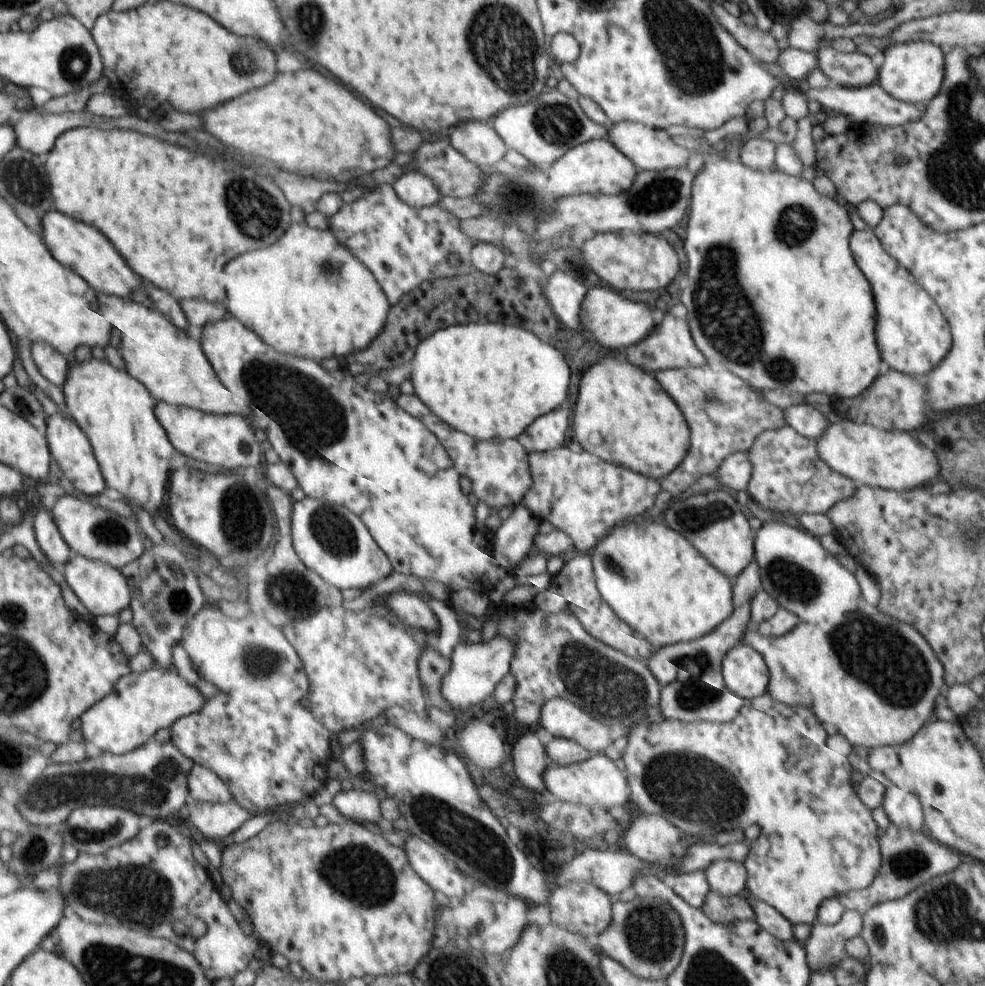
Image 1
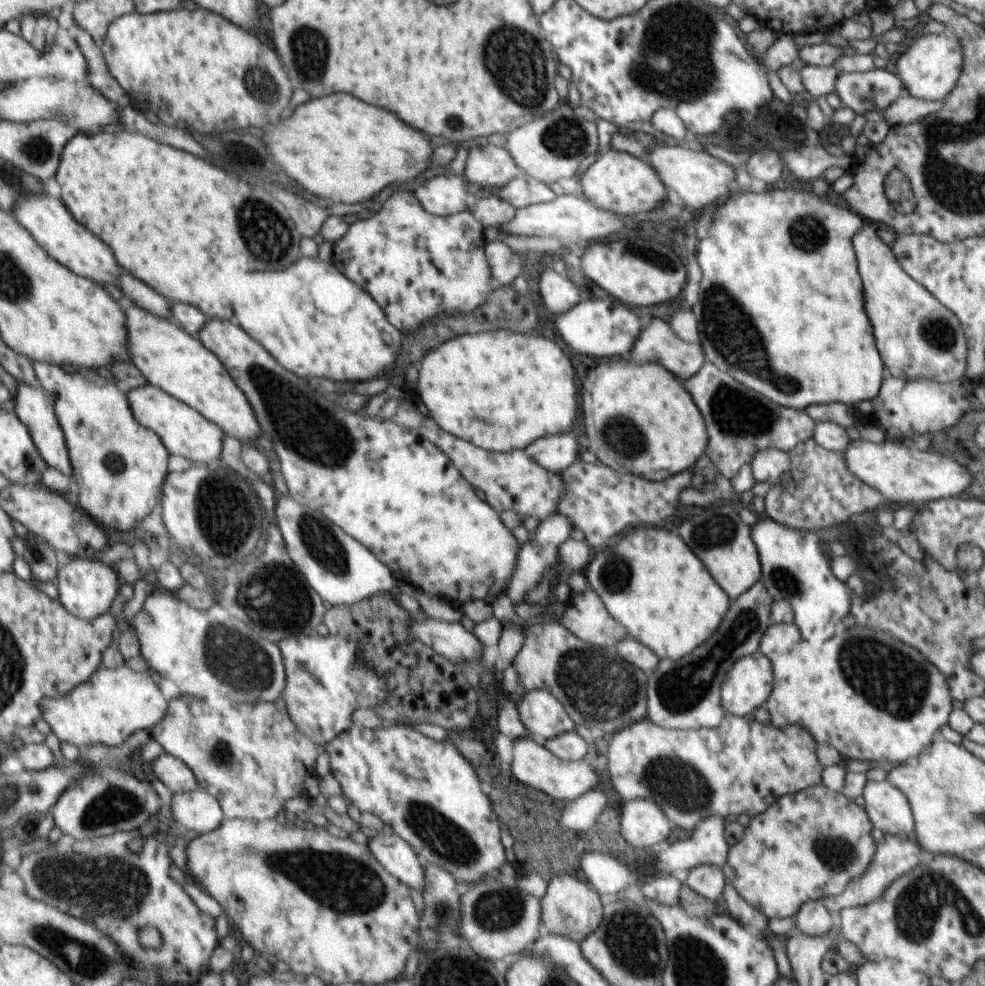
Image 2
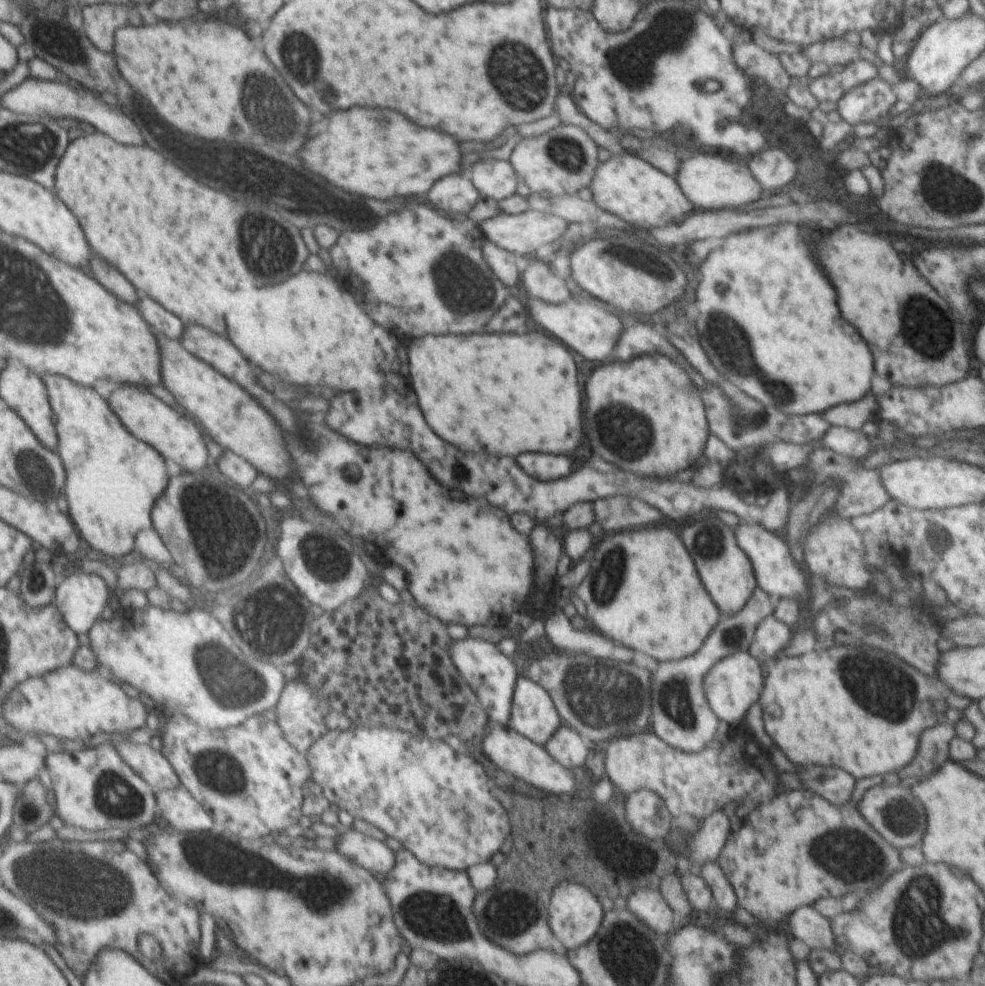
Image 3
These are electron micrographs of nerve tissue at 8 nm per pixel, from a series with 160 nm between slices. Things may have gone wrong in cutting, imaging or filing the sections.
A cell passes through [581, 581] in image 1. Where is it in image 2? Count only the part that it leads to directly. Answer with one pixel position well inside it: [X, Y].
[586, 616]

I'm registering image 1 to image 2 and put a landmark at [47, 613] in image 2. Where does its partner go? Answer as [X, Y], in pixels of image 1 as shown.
[58, 619]

